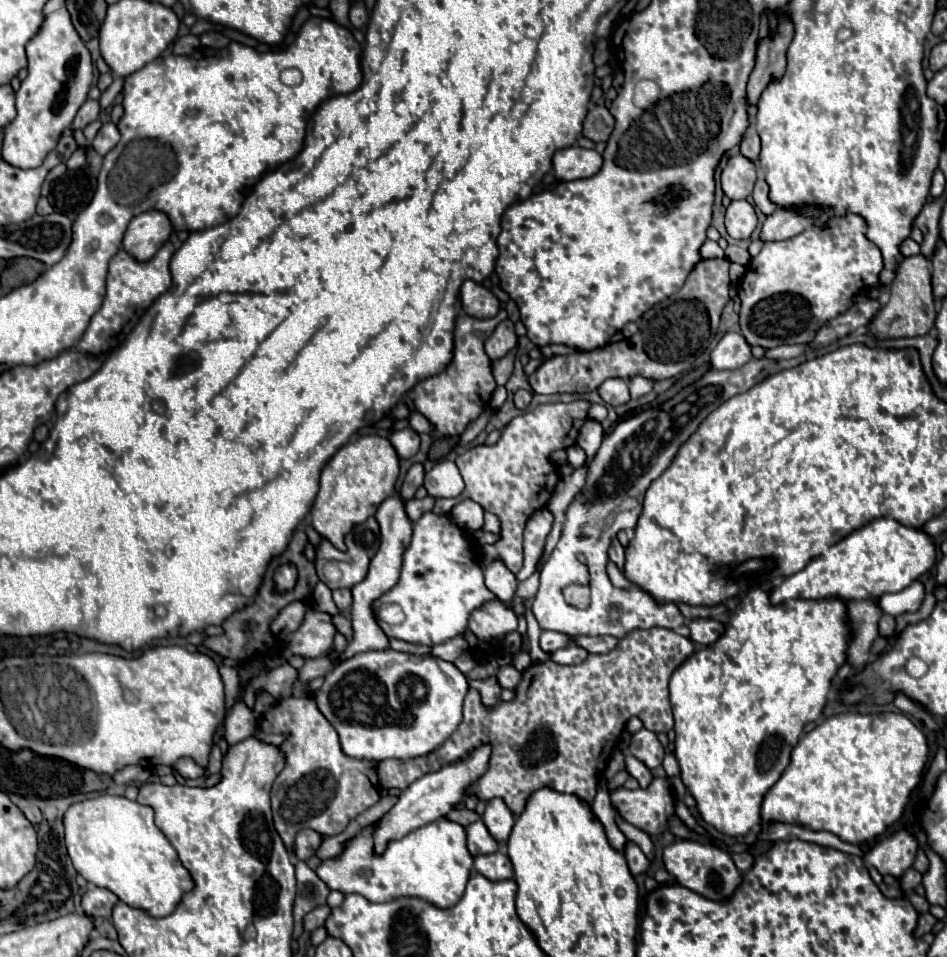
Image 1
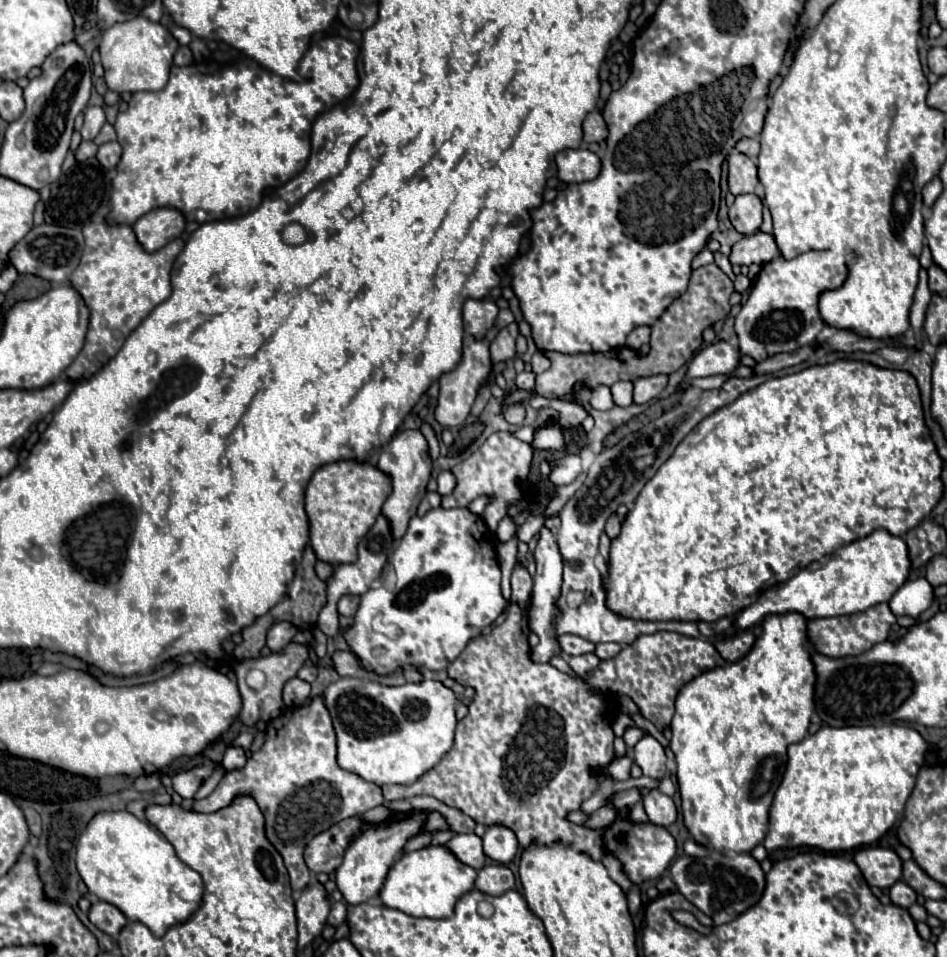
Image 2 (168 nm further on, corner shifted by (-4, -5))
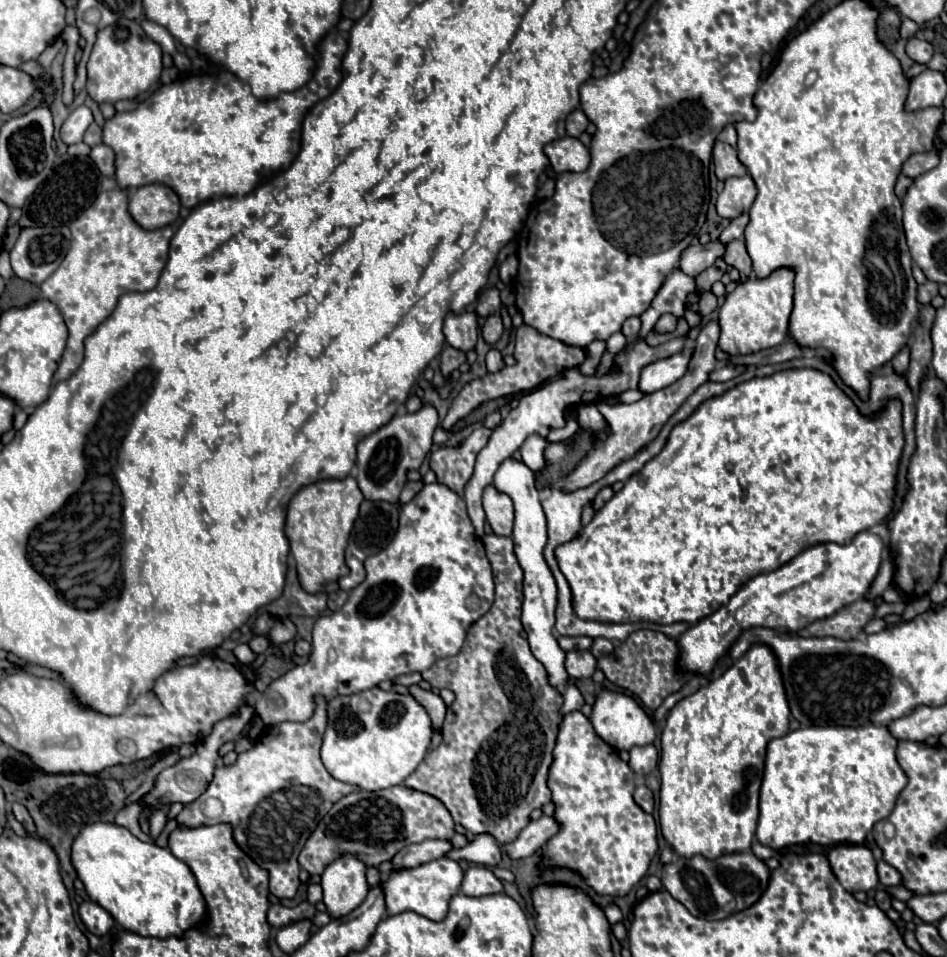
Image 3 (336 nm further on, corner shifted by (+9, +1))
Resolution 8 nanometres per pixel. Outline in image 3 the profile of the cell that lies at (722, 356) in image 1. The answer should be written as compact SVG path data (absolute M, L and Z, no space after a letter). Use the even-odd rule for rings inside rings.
M684 347L684 351L680 351L672 357L658 359L658 361L642 367L638 391L642 391L644 395L650 395L650 393L660 391L660 389L672 385L674 381L678 381L688 369L688 361L692 357L692 351L694 351L692 347Z

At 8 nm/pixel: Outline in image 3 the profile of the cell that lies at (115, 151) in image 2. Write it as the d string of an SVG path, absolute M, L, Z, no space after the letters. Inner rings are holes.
M100 143L100 145L92 147L90 157L92 157L92 161L96 163L96 167L100 169L102 175L114 177L114 151L108 145Z

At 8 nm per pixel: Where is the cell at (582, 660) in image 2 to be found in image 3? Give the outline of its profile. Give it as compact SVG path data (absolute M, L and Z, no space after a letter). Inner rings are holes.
M570 651L566 655L566 671L570 677L592 677L596 671L596 659L590 651Z

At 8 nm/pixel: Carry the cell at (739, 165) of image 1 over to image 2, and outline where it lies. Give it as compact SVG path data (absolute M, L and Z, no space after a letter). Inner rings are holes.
M737 149L729 153L727 161L729 161L729 191L735 197L745 193L755 193L759 185L757 165Z

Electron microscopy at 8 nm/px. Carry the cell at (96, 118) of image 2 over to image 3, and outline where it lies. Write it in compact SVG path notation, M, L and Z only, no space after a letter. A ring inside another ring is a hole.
M80 105L78 109L74 109L70 113L70 117L64 121L62 129L60 129L60 139L64 145L74 145L80 143L88 125L92 123L92 113L86 105Z

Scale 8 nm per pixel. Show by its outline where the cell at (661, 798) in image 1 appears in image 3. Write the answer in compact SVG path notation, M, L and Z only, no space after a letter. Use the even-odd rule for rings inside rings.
M544 815L538 821L530 821L512 843L504 843L500 849L510 859L524 859L540 849L552 835L556 835L556 821Z

